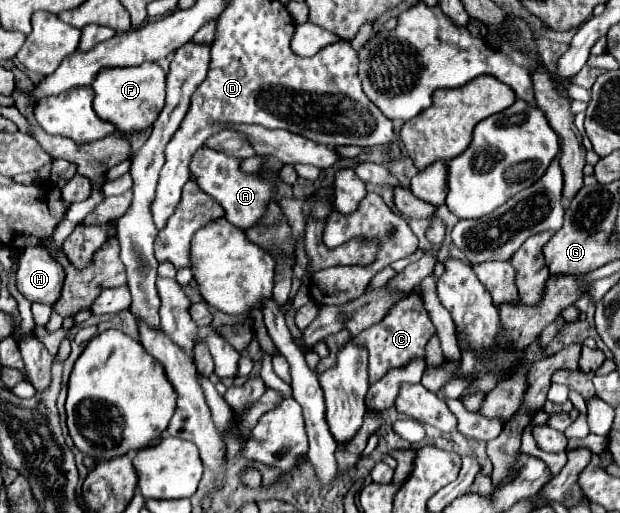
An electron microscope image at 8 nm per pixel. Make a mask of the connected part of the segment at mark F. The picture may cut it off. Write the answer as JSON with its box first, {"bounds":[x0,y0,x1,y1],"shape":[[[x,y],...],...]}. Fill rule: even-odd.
{"bounds":[92,63,166,131],"shape":[[[144,63],[140,67],[116,67],[104,69],[98,73],[96,81],[92,83],[96,93],[94,97],[94,111],[104,119],[120,127],[122,131],[140,131],[150,127],[158,113],[164,107],[166,99],[166,73],[156,63]]]}

